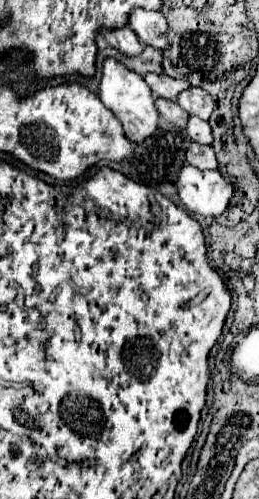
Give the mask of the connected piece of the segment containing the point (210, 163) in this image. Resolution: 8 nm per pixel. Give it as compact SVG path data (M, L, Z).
M191 143L189 153L185 153L185 159L189 165L193 165L197 169L217 169L217 159L215 159L211 145Z

